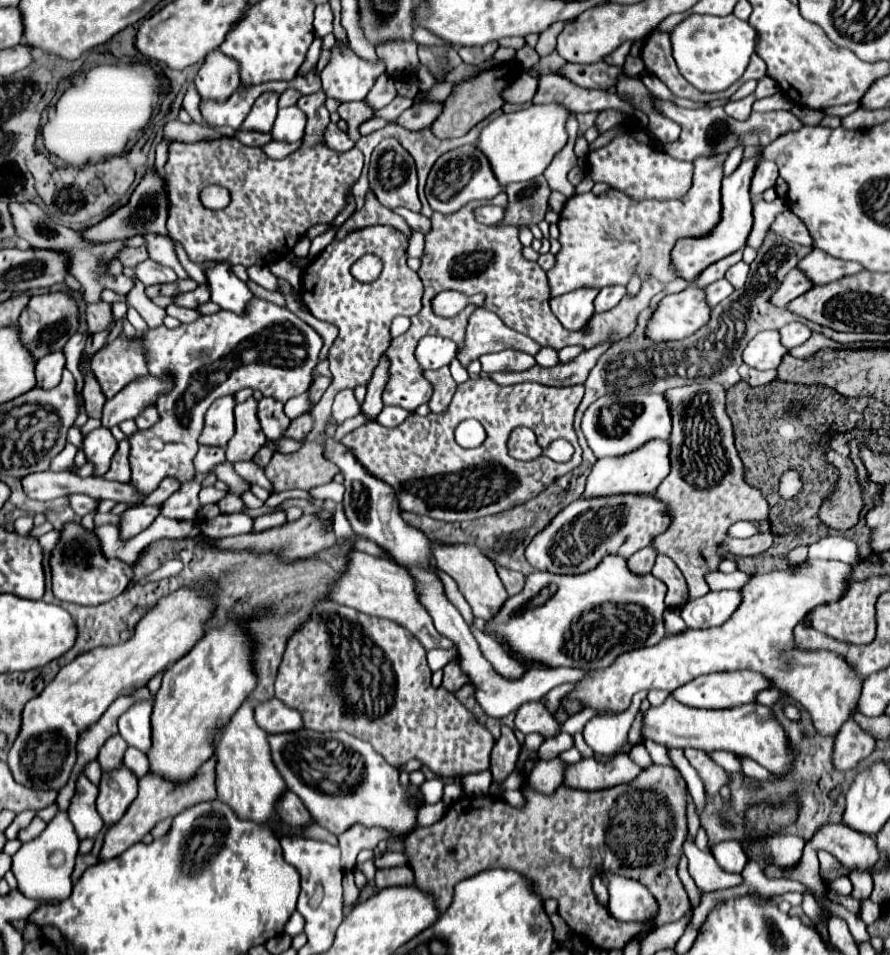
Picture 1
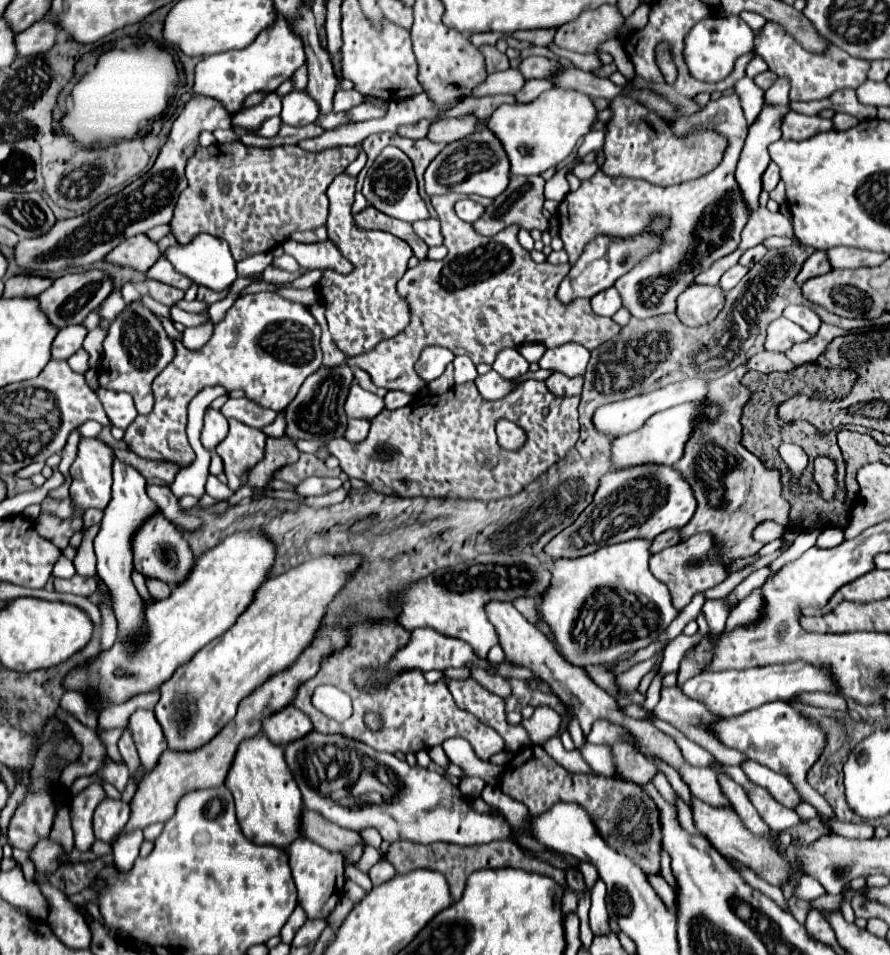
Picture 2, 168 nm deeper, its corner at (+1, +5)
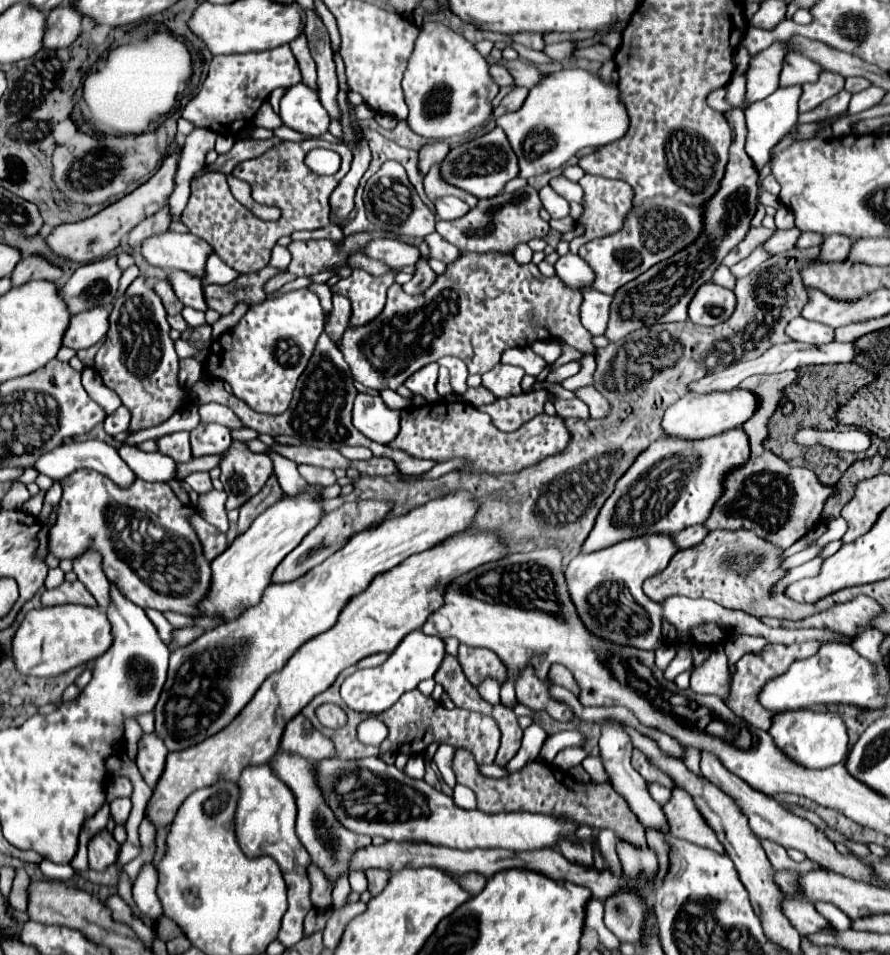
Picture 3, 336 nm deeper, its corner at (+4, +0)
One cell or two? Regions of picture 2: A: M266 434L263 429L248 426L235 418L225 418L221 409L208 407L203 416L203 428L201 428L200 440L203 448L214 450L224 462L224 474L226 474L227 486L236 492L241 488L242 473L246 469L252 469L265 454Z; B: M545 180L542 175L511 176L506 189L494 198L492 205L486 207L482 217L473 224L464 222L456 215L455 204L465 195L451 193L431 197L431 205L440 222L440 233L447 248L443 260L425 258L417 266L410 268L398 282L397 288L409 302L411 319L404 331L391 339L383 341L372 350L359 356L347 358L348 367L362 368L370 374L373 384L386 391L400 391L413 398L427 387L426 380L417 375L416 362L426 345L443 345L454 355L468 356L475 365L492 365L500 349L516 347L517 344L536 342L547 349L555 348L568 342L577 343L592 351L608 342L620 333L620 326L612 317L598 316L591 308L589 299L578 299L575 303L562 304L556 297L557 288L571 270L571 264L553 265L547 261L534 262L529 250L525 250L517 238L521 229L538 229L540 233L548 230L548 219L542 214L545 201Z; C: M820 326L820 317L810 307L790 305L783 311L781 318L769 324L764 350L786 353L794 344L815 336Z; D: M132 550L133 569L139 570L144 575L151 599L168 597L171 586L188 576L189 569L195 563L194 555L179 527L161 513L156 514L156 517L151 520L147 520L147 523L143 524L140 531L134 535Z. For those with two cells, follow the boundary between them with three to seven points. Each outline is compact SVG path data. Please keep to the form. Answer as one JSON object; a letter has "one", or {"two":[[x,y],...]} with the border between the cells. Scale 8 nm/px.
{"A":{"two":[[228,419],[227,434],[215,449]]},"B":{"two":[[473,224],[478,233],[487,236],[492,236],[510,224],[515,224],[520,229]]},"C":{"two":[[782,317],[797,323],[810,336]]},"D":{"two":[[145,577],[158,577],[170,587]]}}

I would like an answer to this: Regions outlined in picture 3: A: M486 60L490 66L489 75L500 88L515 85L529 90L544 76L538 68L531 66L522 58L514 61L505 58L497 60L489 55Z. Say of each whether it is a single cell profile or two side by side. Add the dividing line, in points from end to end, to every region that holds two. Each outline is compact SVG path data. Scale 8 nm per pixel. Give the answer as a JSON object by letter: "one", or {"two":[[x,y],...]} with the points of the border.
{"A":{"two":[[490,66],[493,64],[504,66],[512,77],[514,84]]}}

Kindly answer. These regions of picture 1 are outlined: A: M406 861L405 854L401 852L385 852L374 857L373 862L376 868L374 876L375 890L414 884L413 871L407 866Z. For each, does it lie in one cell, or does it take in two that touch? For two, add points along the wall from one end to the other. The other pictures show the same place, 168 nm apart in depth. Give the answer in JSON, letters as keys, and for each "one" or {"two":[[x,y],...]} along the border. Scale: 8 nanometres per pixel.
{"A":{"two":[[405,864],[390,867],[376,870]]}}

